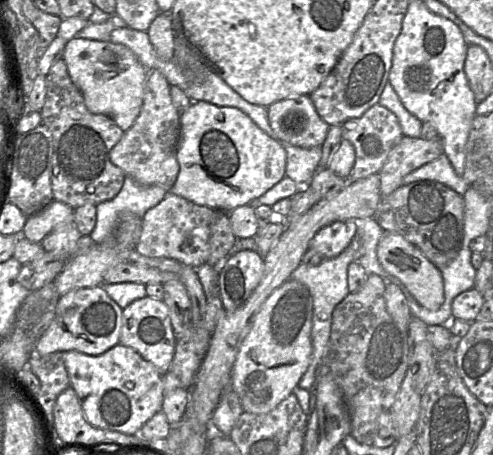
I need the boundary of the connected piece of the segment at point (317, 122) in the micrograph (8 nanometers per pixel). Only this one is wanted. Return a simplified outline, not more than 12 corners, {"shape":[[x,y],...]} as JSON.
{"shape":[[310,95],[267,109],[277,140],[312,148],[331,126]]}

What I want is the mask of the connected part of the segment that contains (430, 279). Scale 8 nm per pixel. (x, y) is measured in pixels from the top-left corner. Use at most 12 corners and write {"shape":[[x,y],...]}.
{"shape":[[385,232],[377,255],[423,307],[445,300],[441,270],[400,234]]}

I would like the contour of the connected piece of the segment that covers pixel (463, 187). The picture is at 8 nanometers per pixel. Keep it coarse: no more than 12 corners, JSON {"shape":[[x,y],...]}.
{"shape":[[445,153],[406,175],[402,186],[434,180],[460,195],[470,188]]}

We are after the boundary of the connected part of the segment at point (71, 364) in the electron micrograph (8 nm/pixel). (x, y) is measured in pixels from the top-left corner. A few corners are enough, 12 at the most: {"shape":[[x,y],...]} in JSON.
{"shape":[[118,343],[62,353],[91,425],[132,435],[161,411],[162,376]]}

